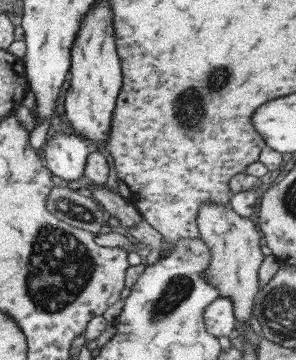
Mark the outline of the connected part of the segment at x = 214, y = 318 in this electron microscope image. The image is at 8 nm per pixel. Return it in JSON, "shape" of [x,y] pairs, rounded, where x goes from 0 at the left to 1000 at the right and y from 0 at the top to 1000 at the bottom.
{"shape":[[[774,825],[730,828],[689,867],[689,897],[703,925],[787,936],[807,917],[807,897],[791,875],[791,844]]]}

